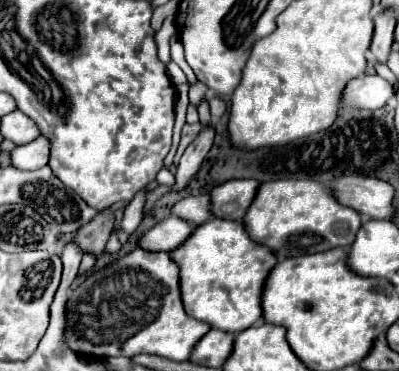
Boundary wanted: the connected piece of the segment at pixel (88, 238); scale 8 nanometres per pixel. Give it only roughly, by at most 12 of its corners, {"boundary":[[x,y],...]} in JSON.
{"boundary":[[121,206],[99,212],[77,230],[73,242],[95,258],[113,232],[113,214]]}

